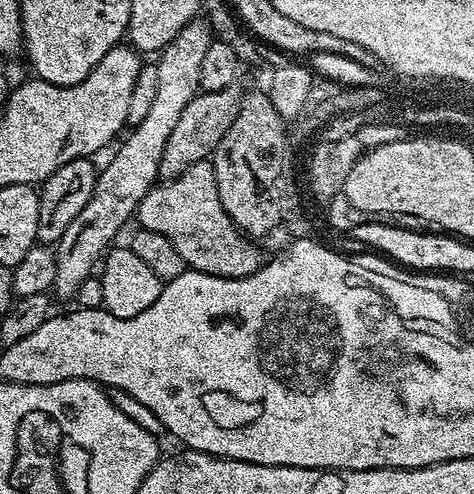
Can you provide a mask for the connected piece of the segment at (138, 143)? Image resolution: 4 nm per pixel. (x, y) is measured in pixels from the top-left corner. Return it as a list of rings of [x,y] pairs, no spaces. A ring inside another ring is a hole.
[[[196,20],[181,28],[181,32],[177,32],[177,36],[158,55],[159,59],[154,63],[157,68],[157,97],[149,113],[141,124],[130,127],[127,142],[120,141],[119,151],[108,160],[104,170],[102,167],[98,171],[89,204],[77,212],[73,224],[65,228],[65,236],[61,236],[54,247],[57,276],[53,294],[56,299],[74,299],[77,288],[81,288],[83,281],[96,273],[97,267],[112,249],[111,241],[122,232],[123,225],[136,217],[143,197],[160,181],[159,169],[165,144],[169,144],[169,136],[181,112],[185,112],[185,104],[200,93],[201,60],[212,40],[210,25]]]

